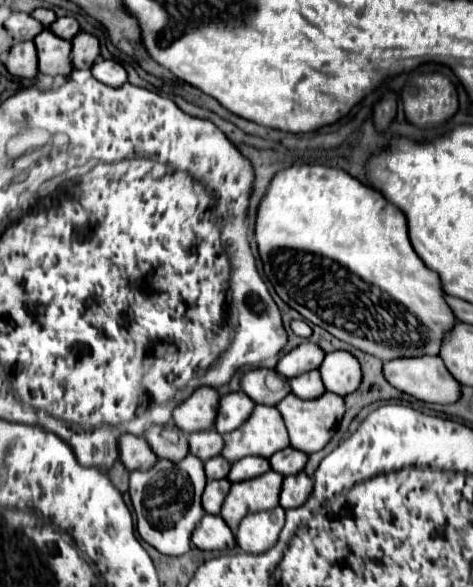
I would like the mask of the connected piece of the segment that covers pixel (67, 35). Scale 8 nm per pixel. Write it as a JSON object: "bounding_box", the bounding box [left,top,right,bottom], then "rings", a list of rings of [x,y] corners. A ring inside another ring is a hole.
{"bounding_box":[49,17,79,39],"rings":[[[59,17],[49,29],[61,39],[73,39],[79,33],[79,23],[73,17]]]}

